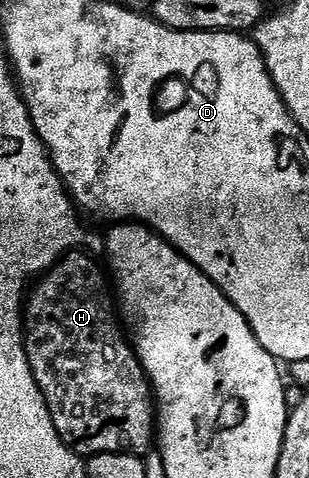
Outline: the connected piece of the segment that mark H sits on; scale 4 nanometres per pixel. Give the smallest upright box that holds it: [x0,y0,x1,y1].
[23,253,155,457]

